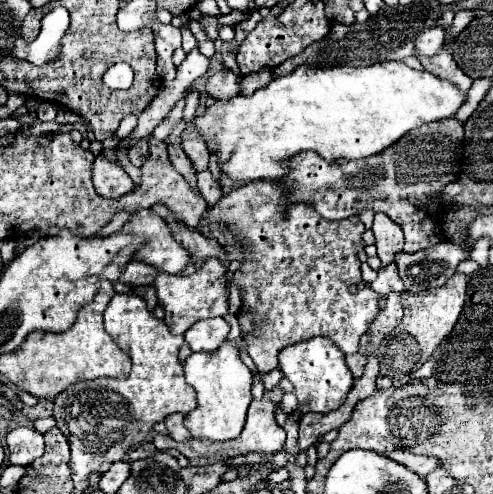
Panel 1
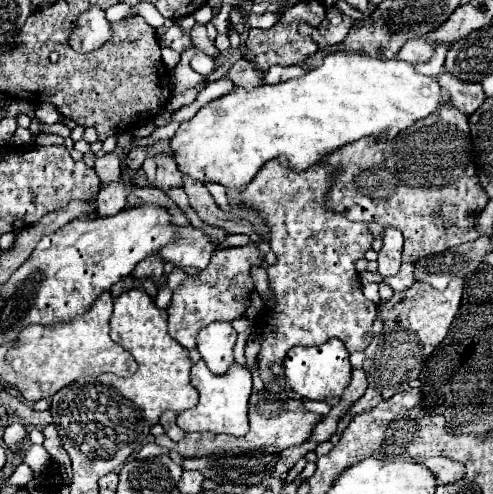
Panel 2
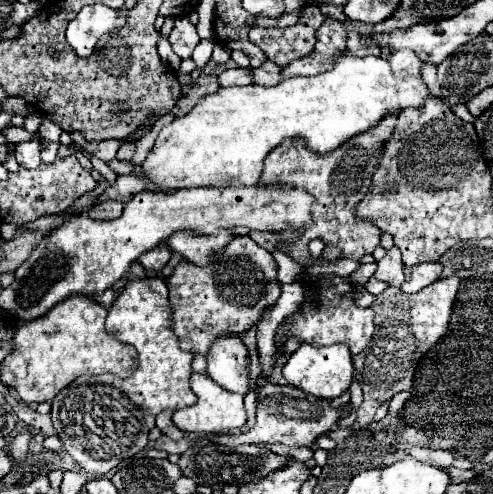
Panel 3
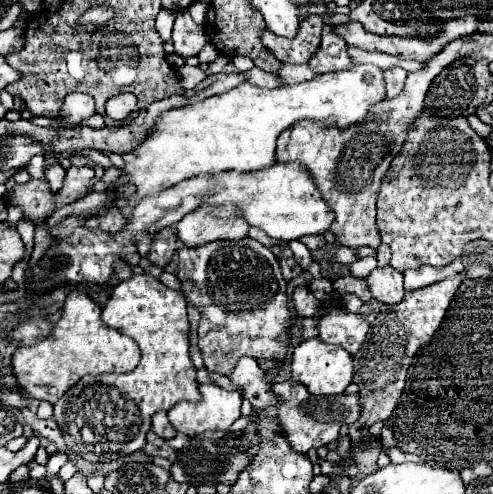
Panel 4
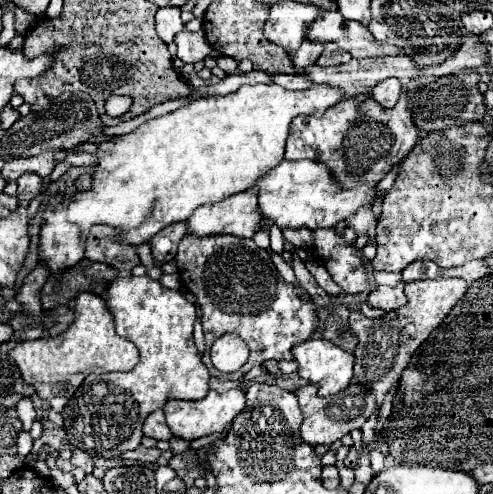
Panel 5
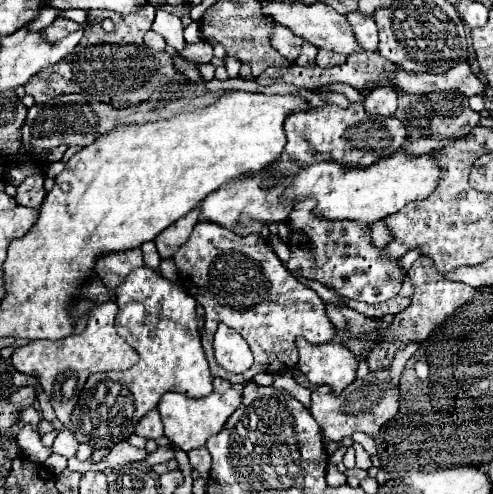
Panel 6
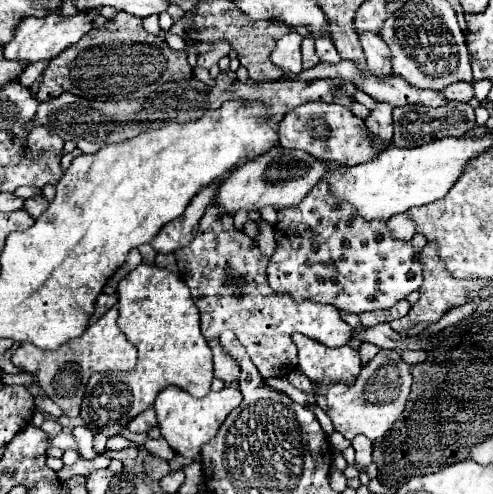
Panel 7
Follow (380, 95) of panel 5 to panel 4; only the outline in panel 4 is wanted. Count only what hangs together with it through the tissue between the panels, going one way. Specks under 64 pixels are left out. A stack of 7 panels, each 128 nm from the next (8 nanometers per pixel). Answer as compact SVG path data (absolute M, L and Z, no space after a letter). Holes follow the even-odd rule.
M392 66L384 72L384 80L386 80L386 92L388 92L388 98L394 98L402 92L404 88L404 82L406 82L406 76L408 72L400 66Z

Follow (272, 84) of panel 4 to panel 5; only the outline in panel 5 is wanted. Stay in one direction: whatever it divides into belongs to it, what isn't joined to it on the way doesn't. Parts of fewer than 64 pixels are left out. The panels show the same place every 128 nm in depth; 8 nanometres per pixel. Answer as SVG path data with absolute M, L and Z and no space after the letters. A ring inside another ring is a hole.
M272 74L272 82L278 84L278 86L284 86L288 90L304 90L304 88L310 88L312 82L306 80L306 78L300 78L296 74Z

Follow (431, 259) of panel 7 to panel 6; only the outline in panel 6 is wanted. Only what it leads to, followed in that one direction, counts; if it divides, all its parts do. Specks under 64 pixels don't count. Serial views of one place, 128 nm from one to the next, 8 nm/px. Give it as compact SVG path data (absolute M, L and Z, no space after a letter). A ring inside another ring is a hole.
M422 256L410 270L408 270L408 276L412 280L412 288L414 288L414 294L412 294L412 302L408 308L404 308L400 314L394 316L394 320L390 322L388 328L384 330L378 330L374 334L374 348L366 354L366 362L370 366L370 372L378 372L378 370L386 370L390 368L394 356L398 354L398 350L406 348L408 344L416 342L420 344L436 326L440 326L456 308L460 308L464 302L468 302L472 296L474 296L474 288L470 288L468 284L464 282L452 282L452 280L446 280L440 272L434 270L432 262Z

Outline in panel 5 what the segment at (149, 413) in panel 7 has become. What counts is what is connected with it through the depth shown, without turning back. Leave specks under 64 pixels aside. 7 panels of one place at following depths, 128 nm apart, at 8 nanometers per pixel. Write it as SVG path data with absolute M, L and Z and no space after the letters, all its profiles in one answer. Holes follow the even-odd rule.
M156 410L146 418L144 436L150 436L150 438L156 438L156 440L170 440L172 438L172 432L170 432L166 420L164 420L162 410Z

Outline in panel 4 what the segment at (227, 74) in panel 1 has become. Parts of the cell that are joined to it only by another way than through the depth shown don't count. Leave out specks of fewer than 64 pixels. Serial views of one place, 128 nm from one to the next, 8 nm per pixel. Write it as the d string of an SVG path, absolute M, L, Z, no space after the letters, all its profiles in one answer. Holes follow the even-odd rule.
M282 64L276 76L280 78L282 86L292 86L302 80L310 80L316 72L308 64Z

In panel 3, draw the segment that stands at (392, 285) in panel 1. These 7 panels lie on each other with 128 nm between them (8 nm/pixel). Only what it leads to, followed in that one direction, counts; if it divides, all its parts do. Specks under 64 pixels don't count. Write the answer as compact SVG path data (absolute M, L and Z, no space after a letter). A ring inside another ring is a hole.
M416 264L416 266L406 266L404 268L404 284L400 286L402 292L406 294L412 294L412 292L418 292L422 290L424 286L432 284L434 280L438 280L442 272L442 266L440 264Z

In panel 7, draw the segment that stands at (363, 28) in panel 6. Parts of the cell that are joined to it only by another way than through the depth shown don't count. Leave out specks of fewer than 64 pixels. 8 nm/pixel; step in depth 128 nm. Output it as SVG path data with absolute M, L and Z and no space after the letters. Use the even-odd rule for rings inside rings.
M360 32L358 38L368 62L368 70L374 76L390 76L392 74L390 52L388 46L382 42L382 38L376 32Z

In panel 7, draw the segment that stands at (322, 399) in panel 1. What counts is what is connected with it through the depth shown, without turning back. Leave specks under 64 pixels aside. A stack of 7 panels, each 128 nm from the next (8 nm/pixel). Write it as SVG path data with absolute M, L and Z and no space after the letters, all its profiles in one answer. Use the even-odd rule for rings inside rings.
M292 334L298 346L298 368L316 384L354 384L362 370L358 350L346 346L328 348L308 336Z

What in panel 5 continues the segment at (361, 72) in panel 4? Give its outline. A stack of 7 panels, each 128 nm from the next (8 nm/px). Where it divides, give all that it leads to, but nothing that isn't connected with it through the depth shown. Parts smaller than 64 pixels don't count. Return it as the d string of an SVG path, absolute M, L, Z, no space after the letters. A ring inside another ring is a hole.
M256 84L256 86L242 86L240 90L226 96L194 100L170 114L164 114L154 120L146 120L134 132L100 144L100 152L96 154L100 162L94 164L96 172L92 176L90 190L80 192L76 200L70 202L68 206L66 200L62 200L58 210L48 208L44 212L44 226L40 230L40 248L38 248L40 260L44 260L54 274L62 272L68 266L78 264L84 258L84 240L88 238L88 230L94 224L108 224L120 228L124 232L122 240L126 244L148 242L164 226L188 220L198 206L214 204L232 194L248 190L268 168L280 164L284 160L286 132L296 116L300 114L322 116L326 108L336 106L340 100L352 98L358 104L362 104L364 100L370 98L370 94L372 92L366 90L356 96L350 96L348 92L342 92L342 88L330 84L314 84L312 88L298 90L298 92L286 90L278 84Z

